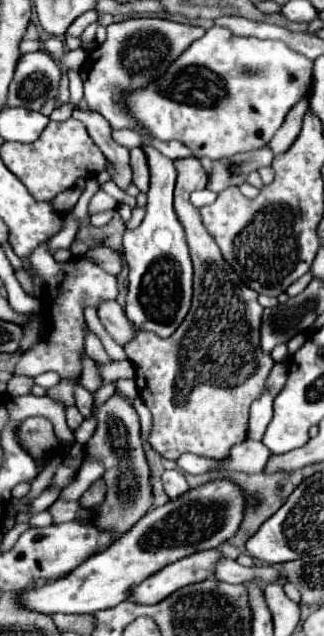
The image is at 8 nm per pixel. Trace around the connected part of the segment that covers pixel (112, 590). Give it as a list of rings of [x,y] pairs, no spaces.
[[[213,480],[199,488],[191,488],[177,500],[149,510],[129,532],[117,538],[107,550],[93,554],[77,570],[65,578],[35,586],[19,594],[17,602],[41,614],[93,614],[113,608],[129,598],[131,590],[149,574],[191,556],[201,550],[211,550],[229,540],[243,520],[243,494],[229,480]]]

